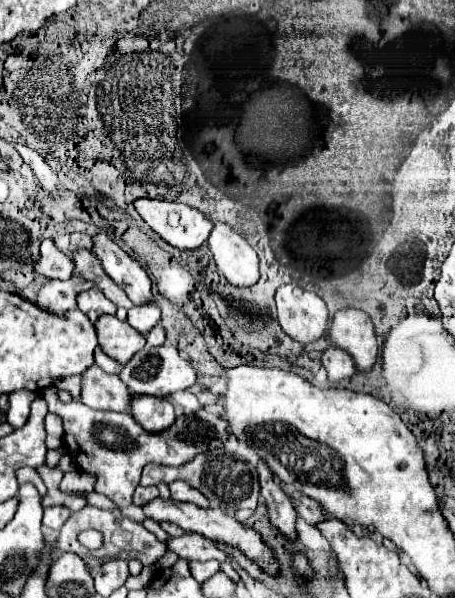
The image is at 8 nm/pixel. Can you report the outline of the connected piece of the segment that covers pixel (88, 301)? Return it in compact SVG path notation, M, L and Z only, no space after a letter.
M88 289L86 293L80 293L76 297L78 301L78 309L88 315L88 319L94 323L100 315L104 313L110 313L114 315L116 313L116 305L112 305L112 301L108 301L104 297L104 293L100 293L100 289Z

